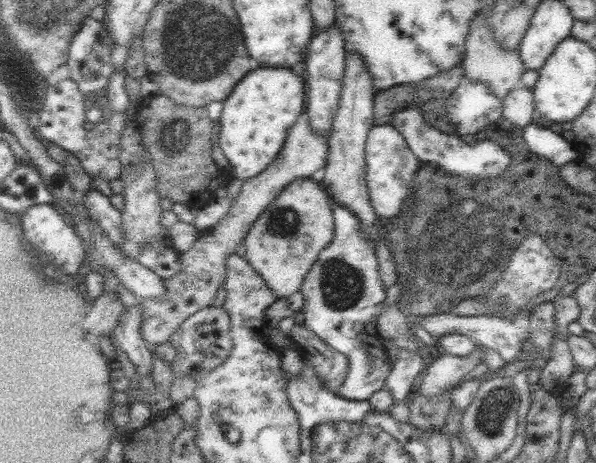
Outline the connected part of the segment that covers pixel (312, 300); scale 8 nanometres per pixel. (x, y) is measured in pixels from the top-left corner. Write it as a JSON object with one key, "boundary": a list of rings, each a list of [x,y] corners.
{"boundary":[[[330,198],[330,206],[334,216],[334,235],[331,244],[319,254],[315,264],[309,269],[301,283],[300,291],[304,303],[300,308],[304,316],[304,325],[312,330],[331,348],[343,353],[349,359],[349,372],[345,382],[337,391],[338,396],[351,401],[368,401],[375,392],[385,388],[387,375],[392,369],[383,338],[378,333],[377,321],[383,311],[385,289],[379,278],[379,266],[376,248],[360,230],[360,220],[348,208]]]}

